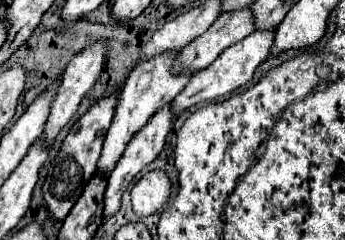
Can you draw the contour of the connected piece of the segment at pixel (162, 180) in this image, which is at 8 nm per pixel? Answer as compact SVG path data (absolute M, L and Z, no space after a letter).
M154 170L142 176L132 188L132 210L138 218L150 216L164 208L170 196L170 180L164 172Z

